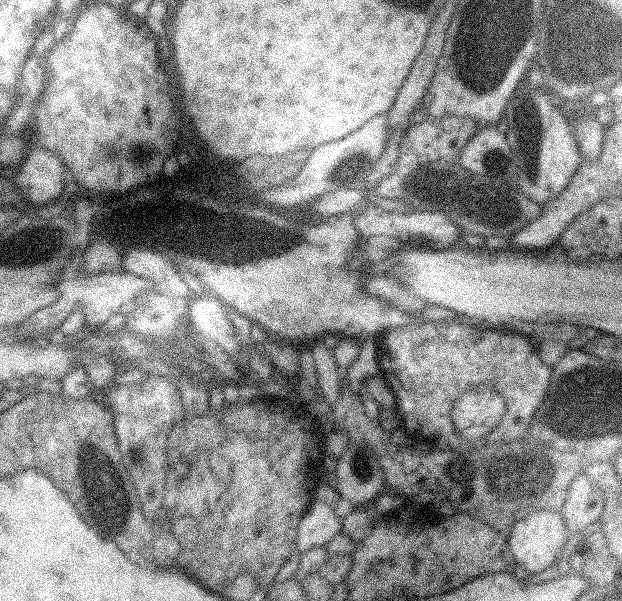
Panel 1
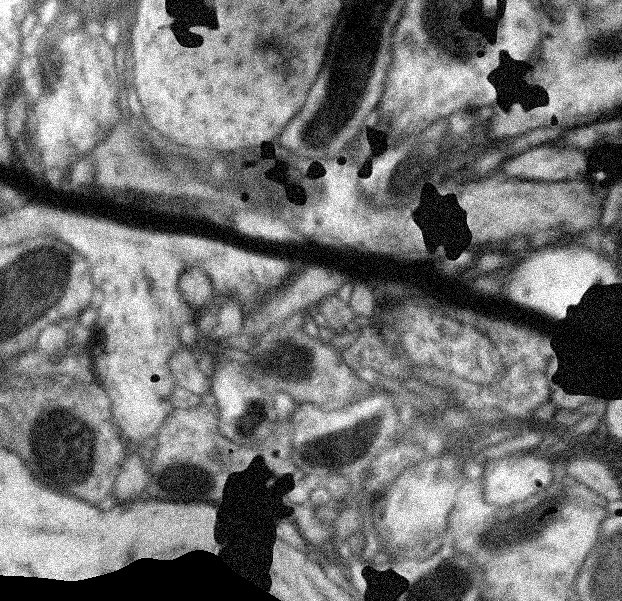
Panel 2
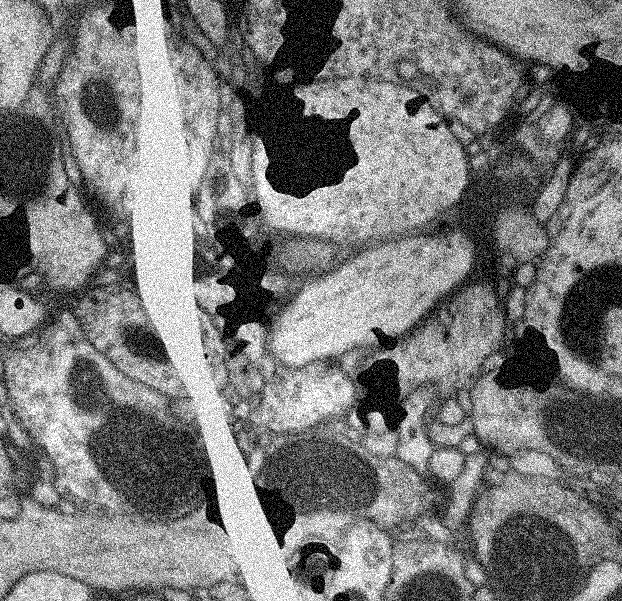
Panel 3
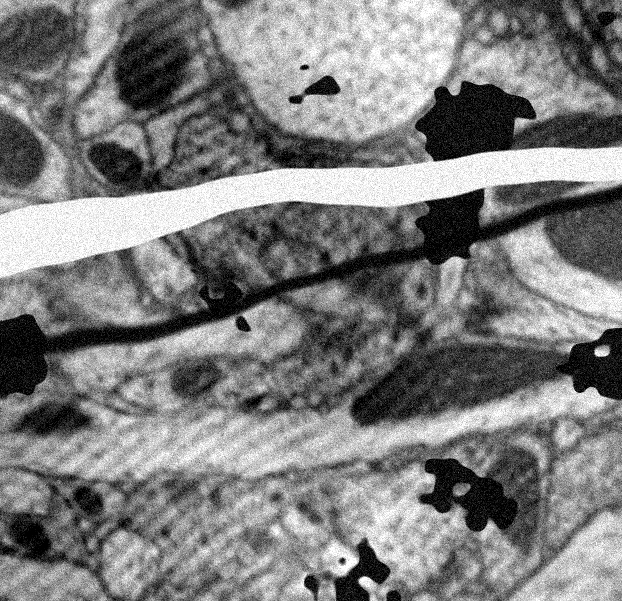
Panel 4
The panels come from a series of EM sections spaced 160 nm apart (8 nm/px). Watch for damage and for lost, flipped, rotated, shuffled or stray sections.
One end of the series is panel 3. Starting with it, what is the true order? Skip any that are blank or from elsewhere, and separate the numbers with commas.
3, 2, 1, 4

